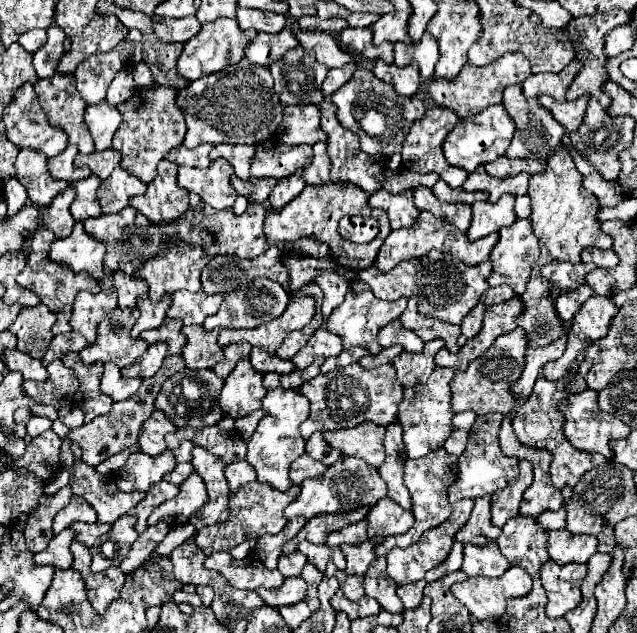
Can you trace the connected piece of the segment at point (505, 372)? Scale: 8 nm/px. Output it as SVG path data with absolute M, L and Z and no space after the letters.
M515 329L507 335L501 335L495 339L495 345L483 357L471 361L467 371L455 371L455 377L451 381L451 407L453 411L475 411L477 415L487 415L487 413L503 413L509 415L515 405L517 397L511 393L511 385L521 377L523 367L525 367L525 347L527 347L527 337L523 329Z

